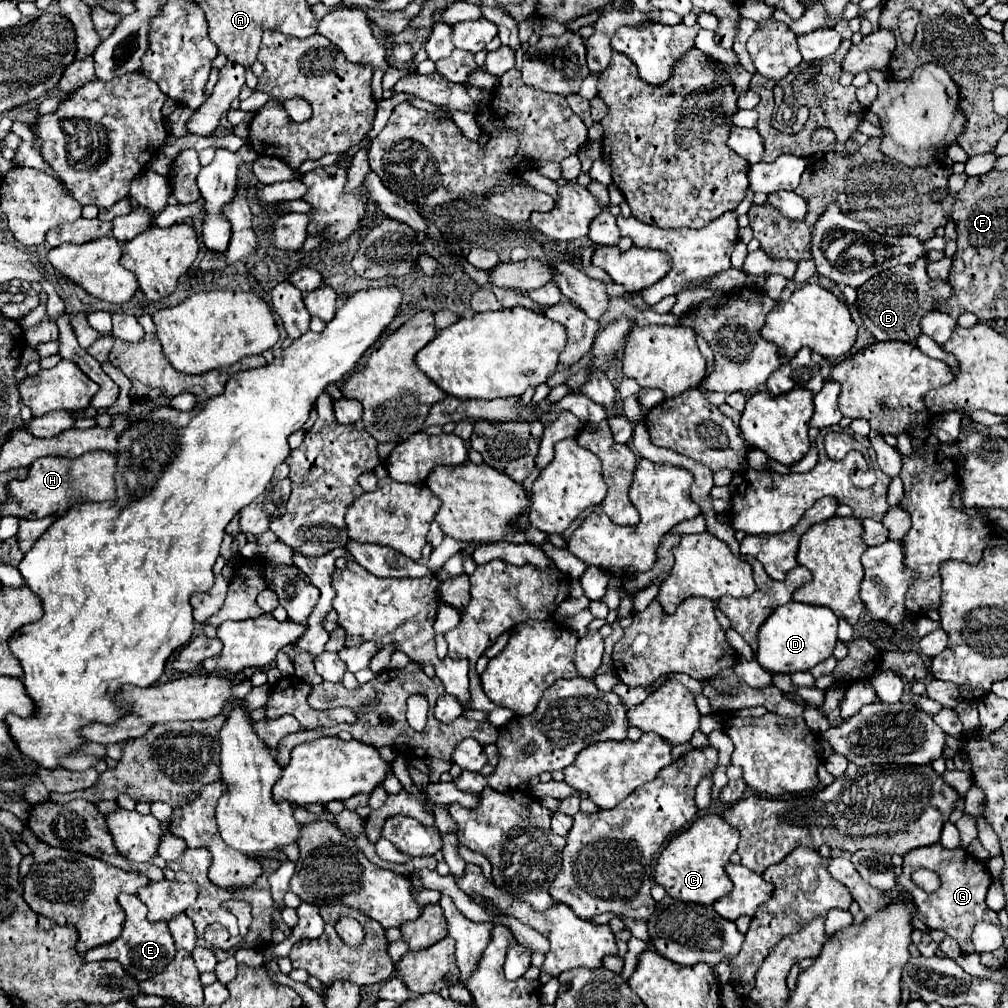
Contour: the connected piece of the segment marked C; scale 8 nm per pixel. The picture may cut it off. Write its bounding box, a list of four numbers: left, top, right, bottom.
[654,814,738,906]

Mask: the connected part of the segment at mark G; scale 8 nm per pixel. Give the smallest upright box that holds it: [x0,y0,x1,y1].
[896,842,1000,954]

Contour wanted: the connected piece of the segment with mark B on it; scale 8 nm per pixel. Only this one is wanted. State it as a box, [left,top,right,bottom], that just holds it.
[858,258,952,342]

